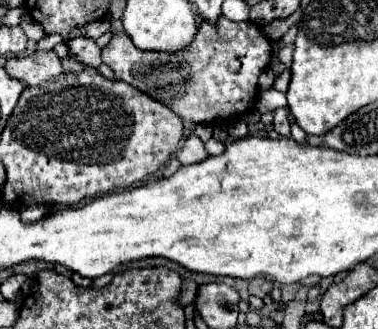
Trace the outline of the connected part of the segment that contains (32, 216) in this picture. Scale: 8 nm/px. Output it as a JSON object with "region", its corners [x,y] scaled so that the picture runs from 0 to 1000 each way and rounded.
{"region":[[[101,623],[101,629],[69,629],[69,641],[53,641],[53,666],[63,678],[95,678],[116,660],[122,641],[132,641],[138,623]]]}

